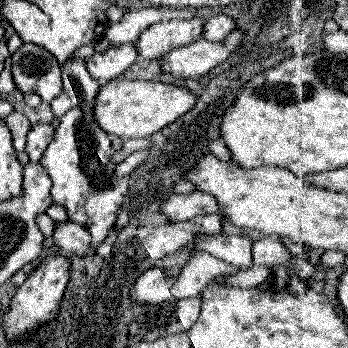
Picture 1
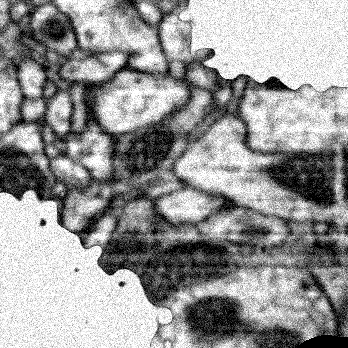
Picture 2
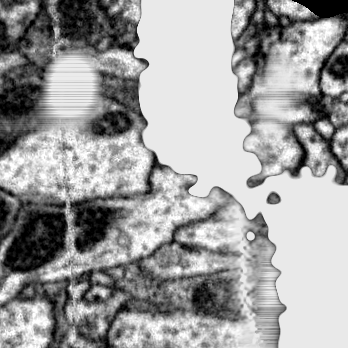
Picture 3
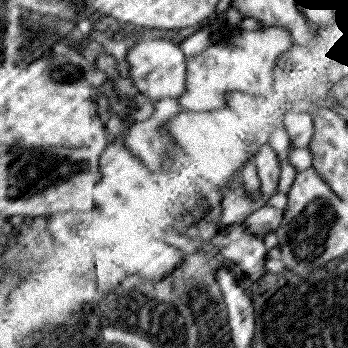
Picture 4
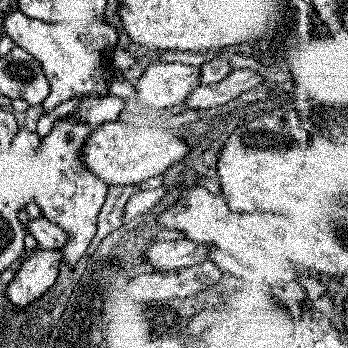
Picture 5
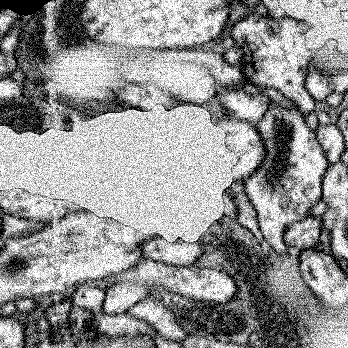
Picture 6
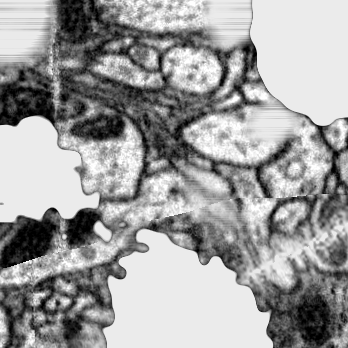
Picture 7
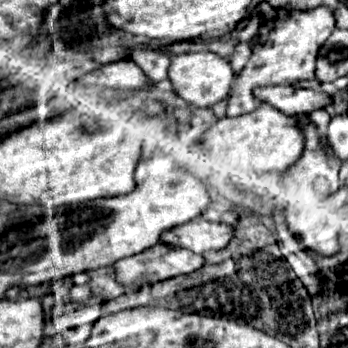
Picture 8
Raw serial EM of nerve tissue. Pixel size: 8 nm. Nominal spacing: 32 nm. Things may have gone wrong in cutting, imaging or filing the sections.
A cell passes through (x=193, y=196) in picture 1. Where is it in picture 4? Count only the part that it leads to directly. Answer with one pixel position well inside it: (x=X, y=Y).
(x=146, y=257)

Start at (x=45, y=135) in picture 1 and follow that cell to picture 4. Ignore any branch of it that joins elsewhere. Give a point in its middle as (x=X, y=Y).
(x=267, y=165)

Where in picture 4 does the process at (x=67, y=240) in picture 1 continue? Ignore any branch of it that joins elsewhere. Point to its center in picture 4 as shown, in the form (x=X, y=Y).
(x=259, y=222)

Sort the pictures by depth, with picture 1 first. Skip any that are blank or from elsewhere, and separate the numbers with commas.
1, 6, 5, 7, 3, 8, 2, 4

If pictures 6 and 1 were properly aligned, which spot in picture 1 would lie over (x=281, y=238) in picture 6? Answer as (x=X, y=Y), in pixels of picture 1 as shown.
(x=90, y=239)

